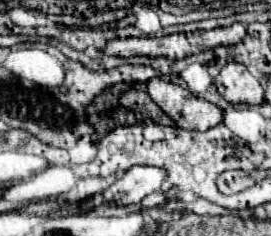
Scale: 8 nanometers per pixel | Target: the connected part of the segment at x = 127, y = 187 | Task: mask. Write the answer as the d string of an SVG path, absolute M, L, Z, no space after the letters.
M132 166L104 192L104 200L116 204L138 204L144 196L162 188L164 182L166 172L162 172L162 168Z

